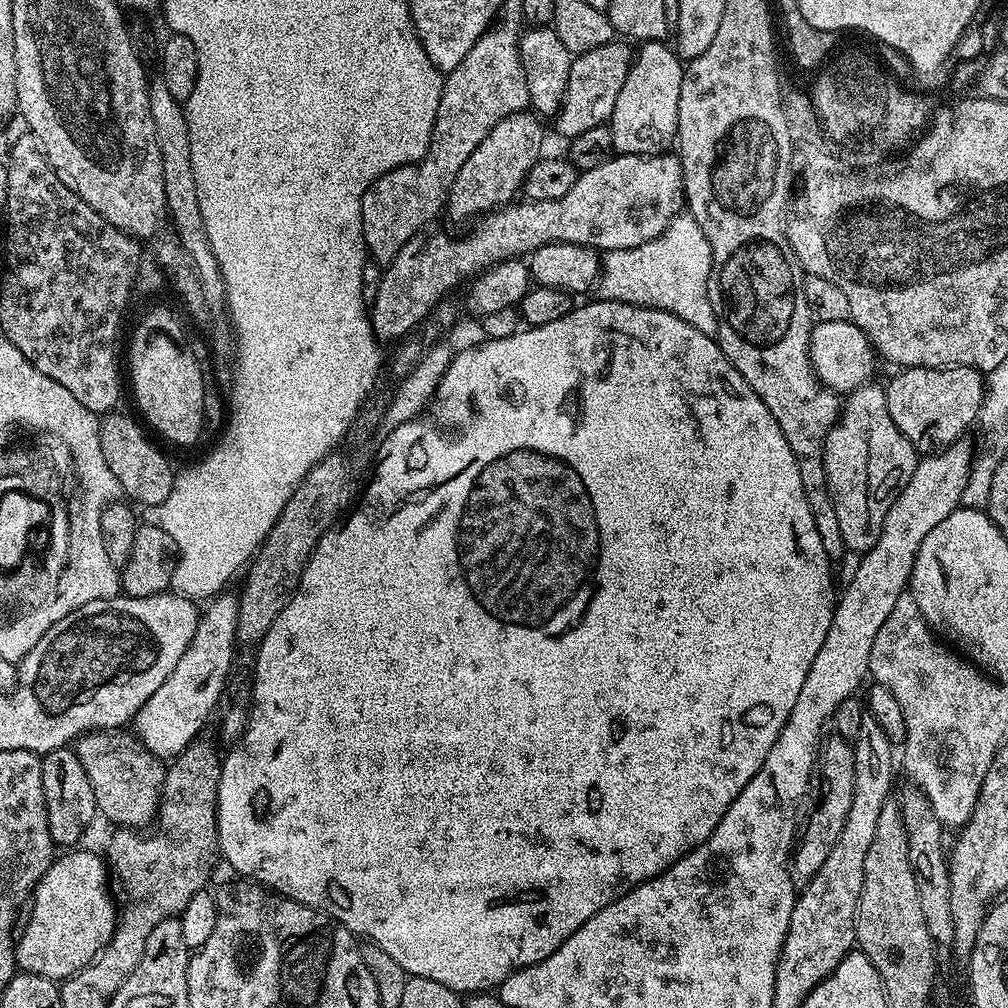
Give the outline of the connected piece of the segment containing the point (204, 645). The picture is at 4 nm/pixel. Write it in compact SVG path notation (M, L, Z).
M235 595L220 596L217 600L209 602L208 609L203 609L200 612L200 621L186 654L182 654L182 658L178 662L178 666L174 666L170 678L166 678L166 682L162 682L162 686L158 686L158 690L154 690L154 694L150 694L150 698L140 707L136 715L134 736L143 744L145 750L154 752L161 758L175 758L179 752L186 750L186 746L191 740L197 739L203 733L200 731L203 730L208 715L215 710L219 700L221 703L222 697L225 695L225 685L228 682L229 672L232 671L234 653L238 648L236 623L239 617L240 602Z

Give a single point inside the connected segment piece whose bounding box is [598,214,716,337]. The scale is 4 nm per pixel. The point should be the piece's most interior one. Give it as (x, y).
(671, 272)

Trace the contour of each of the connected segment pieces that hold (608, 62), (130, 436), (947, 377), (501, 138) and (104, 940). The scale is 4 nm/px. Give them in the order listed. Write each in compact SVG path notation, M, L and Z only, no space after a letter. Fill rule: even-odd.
M615 38L608 44L586 50L573 59L564 102L554 117L557 130L565 138L586 134L586 130L594 130L594 126L607 125L611 121L614 102L618 102L618 90L622 90L634 59L633 49L630 50L627 46L629 47L627 43Z
M120 410L107 413L100 421L102 458L106 458L110 474L118 478L121 493L129 501L137 500L140 506L153 508L158 502L166 502L166 494L170 494L172 489L174 468L168 465L167 458L148 441L149 433L137 424L130 417L123 416Z
M906 368L897 371L887 383L884 393L890 418L920 454L943 450L961 439L964 431L977 423L984 406L986 380L977 368Z
M525 110L510 114L506 118L502 118L502 122L495 124L486 134L486 138L482 138L482 142L478 142L474 154L470 154L470 158L466 158L462 170L458 170L458 178L454 178L454 186L450 186L450 194L446 205L447 215L452 215L456 220L462 219L463 216L479 218L509 203L515 197L512 195L523 189L524 179L530 170L530 166L534 166L534 162L541 160L542 153L545 151L545 149L543 150L544 128L540 123L542 123L542 120L537 113Z
M76 850L65 851L68 852L65 856L57 855L46 870L46 874L36 883L36 890L30 897L32 913L29 914L25 924L23 921L22 931L16 940L17 969L20 972L29 972L57 982L63 982L68 977L75 976L103 952L105 946L112 940L113 934L116 933L118 919L118 908L110 891L110 873L105 861L101 857L99 860L92 852L72 851Z

